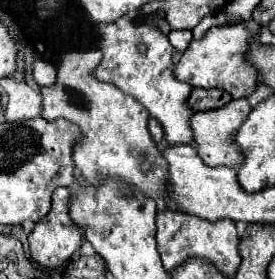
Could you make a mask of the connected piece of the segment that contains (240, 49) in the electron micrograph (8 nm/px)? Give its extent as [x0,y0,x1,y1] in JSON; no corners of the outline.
[175,23,259,99]

